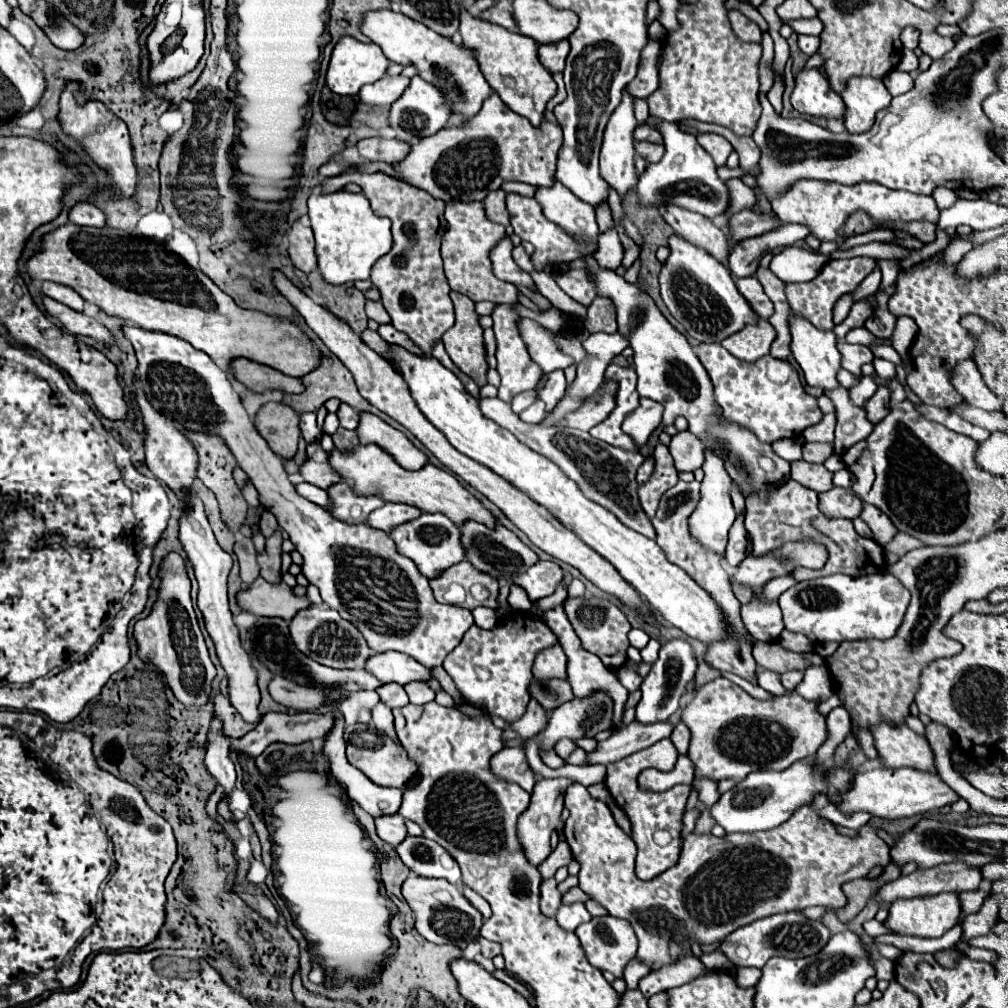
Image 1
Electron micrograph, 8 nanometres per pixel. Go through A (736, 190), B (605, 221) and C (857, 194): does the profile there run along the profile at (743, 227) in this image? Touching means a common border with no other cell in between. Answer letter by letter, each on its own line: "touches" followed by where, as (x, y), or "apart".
A: touches (740, 211)
B: apart
C: touches (777, 216)

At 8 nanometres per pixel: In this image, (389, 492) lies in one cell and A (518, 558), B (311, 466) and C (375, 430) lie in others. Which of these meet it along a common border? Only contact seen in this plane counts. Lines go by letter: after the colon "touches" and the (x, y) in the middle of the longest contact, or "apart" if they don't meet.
A: touches (478, 521)
B: touches (334, 469)
C: touches (393, 456)

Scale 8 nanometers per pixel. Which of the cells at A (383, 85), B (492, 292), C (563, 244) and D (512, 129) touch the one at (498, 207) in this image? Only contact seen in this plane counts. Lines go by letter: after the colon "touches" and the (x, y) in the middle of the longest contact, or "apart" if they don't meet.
A: apart
B: touches (489, 218)
C: touches (507, 209)
D: touches (490, 192)

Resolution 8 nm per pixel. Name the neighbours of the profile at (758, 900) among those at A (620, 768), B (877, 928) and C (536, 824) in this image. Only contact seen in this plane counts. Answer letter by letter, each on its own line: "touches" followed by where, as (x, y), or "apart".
A: touches (656, 875)
B: apart
C: touches (564, 793)

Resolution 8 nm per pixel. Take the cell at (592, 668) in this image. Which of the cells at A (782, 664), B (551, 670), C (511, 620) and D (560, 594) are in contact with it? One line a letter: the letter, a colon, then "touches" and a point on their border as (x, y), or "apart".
A: apart
B: touches (566, 659)
C: touches (551, 629)
D: touches (552, 607)

